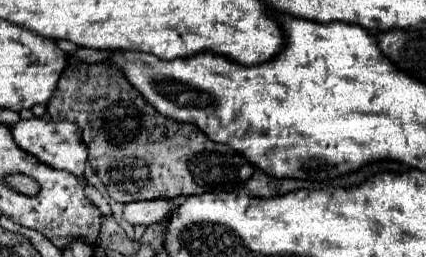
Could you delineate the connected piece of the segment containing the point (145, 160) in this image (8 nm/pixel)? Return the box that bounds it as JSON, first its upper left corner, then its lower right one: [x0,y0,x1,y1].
[47,63,253,203]

